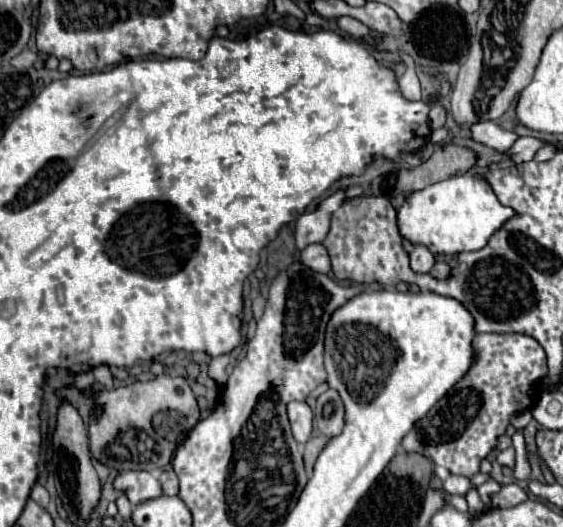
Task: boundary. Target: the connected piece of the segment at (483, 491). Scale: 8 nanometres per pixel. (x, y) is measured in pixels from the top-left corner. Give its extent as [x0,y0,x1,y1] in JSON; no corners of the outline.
[478,480,500,506]

